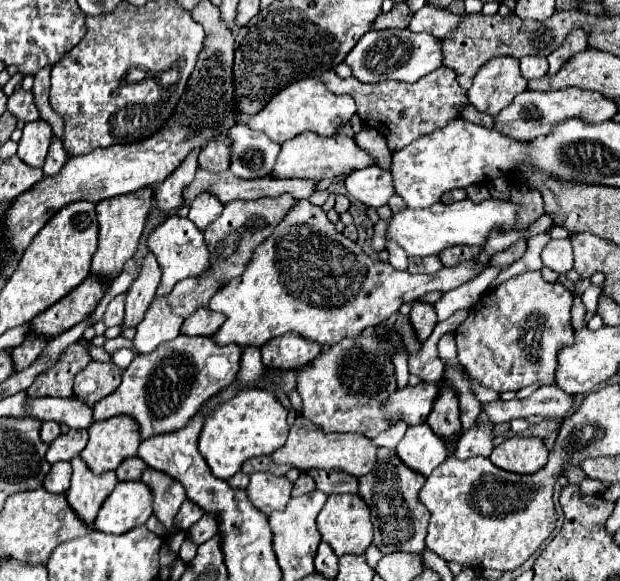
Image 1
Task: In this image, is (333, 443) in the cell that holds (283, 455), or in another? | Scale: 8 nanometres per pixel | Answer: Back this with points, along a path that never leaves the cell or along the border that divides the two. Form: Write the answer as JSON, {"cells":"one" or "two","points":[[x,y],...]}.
{"cells":"one","points":[[327,453]]}

